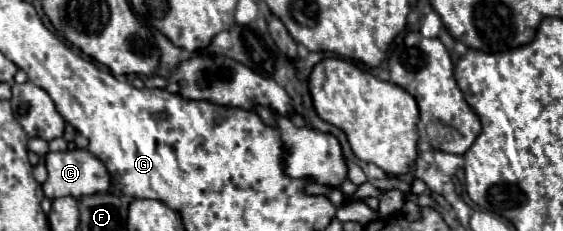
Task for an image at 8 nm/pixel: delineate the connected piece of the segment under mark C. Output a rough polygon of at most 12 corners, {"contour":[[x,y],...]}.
{"contour":[[88,150],[46,156],[46,198],[106,192],[110,174]]}

